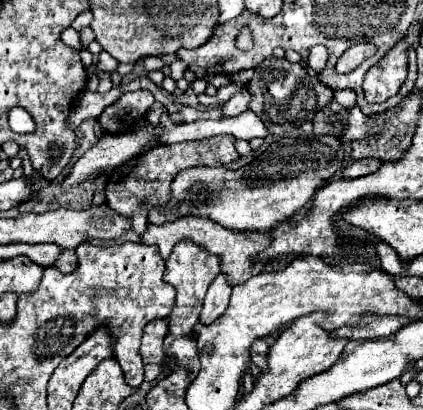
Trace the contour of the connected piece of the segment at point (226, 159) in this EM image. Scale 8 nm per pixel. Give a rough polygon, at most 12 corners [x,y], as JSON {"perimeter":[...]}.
{"perimeter":[[232,135],[156,145],[106,181],[106,203],[142,235],[182,169],[238,159]]}

